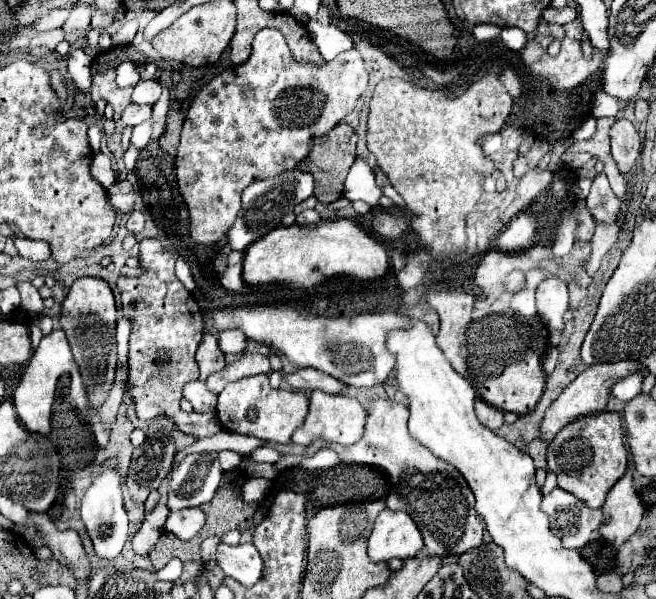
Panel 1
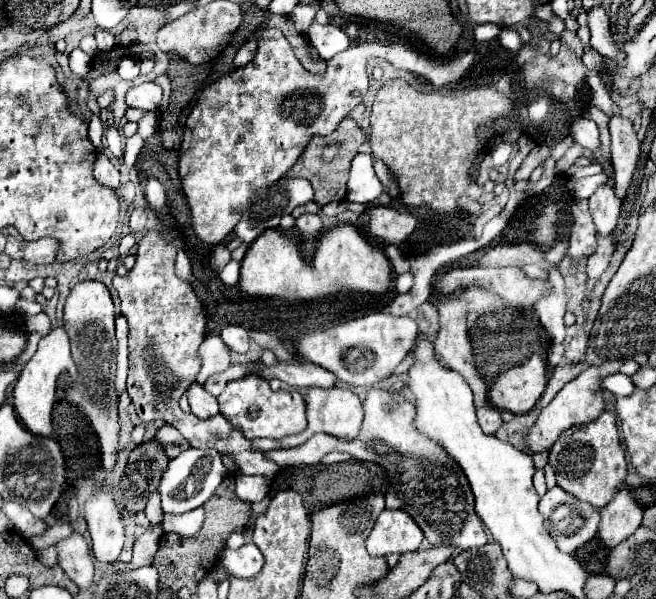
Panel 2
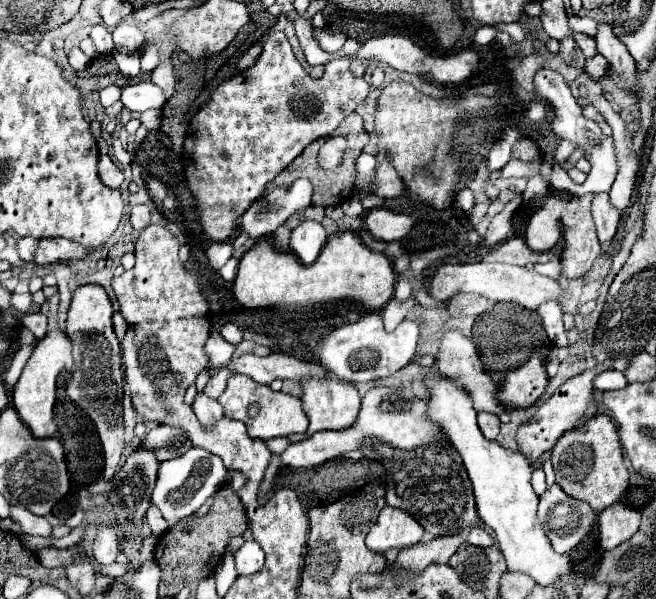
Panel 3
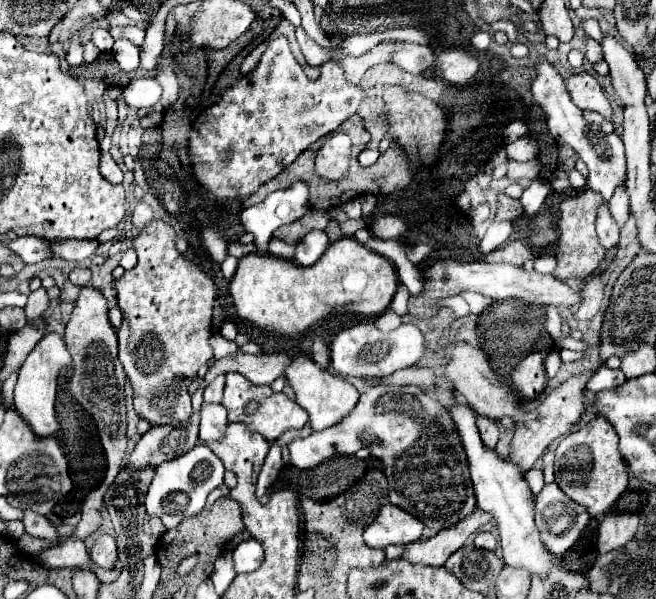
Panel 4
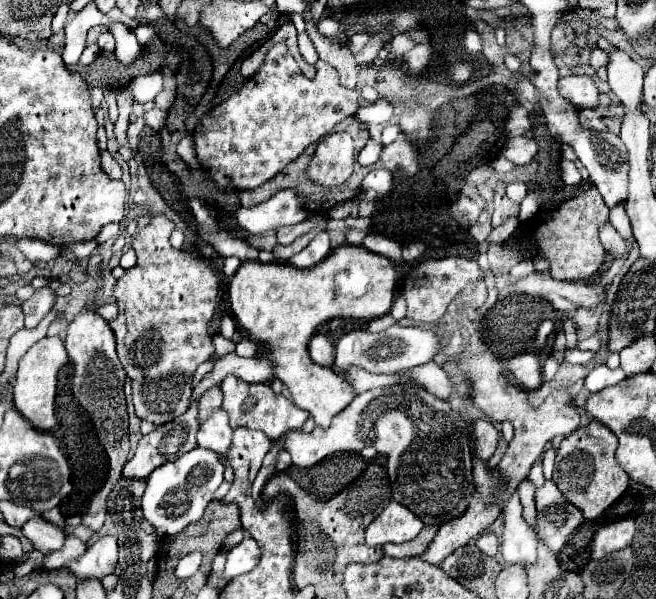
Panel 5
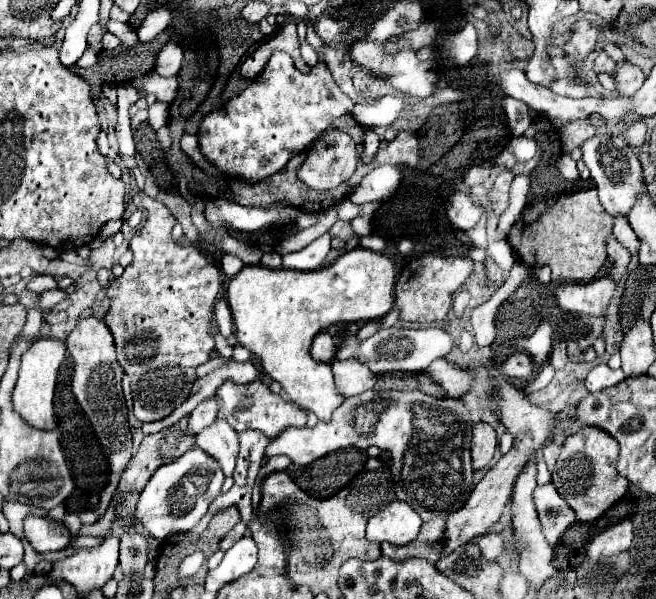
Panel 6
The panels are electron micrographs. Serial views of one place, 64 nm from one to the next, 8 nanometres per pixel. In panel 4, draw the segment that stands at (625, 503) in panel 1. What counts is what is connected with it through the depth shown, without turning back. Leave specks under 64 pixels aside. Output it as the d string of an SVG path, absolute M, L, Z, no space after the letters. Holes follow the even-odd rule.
M628 512L606 514L598 528L598 552L604 554L630 542L636 534L638 520L640 520L638 514L628 514Z

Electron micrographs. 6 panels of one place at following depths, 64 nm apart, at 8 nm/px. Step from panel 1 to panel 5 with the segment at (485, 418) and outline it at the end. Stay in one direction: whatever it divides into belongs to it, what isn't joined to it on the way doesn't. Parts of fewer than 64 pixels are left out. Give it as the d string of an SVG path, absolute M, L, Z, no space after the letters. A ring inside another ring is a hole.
M480 418L480 420L474 422L474 434L478 438L478 450L476 450L478 456L484 458L484 460L488 460L494 454L498 438L500 438L498 428L492 422Z

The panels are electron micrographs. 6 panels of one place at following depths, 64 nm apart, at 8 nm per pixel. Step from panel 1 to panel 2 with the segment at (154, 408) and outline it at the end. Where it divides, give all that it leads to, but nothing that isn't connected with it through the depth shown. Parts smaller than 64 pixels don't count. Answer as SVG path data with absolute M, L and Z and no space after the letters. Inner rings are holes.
M150 230L138 242L136 264L128 276L114 278L114 288L122 300L122 316L130 324L130 372L128 394L136 406L140 420L164 420L180 430L180 434L194 448L214 448L220 454L232 454L242 474L268 474L276 472L276 464L266 460L262 452L248 448L248 440L242 432L236 432L222 416L202 420L194 414L180 410L178 400L192 384L200 370L198 346L206 336L206 316L202 302L194 294L192 286L174 274L176 250L158 232Z

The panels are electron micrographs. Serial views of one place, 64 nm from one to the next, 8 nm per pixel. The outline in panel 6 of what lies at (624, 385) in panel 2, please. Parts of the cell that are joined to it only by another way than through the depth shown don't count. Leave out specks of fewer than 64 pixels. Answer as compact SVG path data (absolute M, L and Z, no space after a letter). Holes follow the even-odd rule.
M598 364L590 370L590 374L586 376L586 388L590 392L598 392L610 386L616 386L618 382L622 382L626 376L622 370L612 370L606 364Z

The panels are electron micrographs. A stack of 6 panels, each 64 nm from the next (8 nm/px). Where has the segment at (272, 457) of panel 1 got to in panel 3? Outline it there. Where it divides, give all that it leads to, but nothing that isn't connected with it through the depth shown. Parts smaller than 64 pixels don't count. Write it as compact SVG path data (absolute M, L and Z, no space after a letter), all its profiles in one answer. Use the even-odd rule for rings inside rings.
M374 386L362 398L358 422L344 432L316 432L302 442L290 444L282 454L282 466L310 468L342 452L360 450L364 458L378 460L386 468L386 504L408 512L434 538L468 530L466 544L492 546L494 538L486 532L476 512L472 486L464 464L450 444L424 420L424 400L406 388Z

